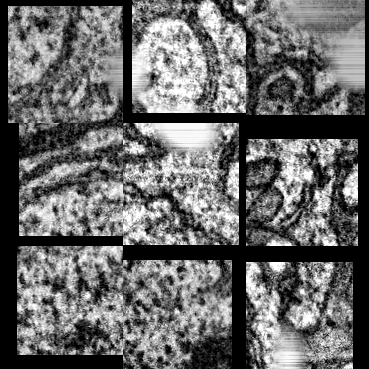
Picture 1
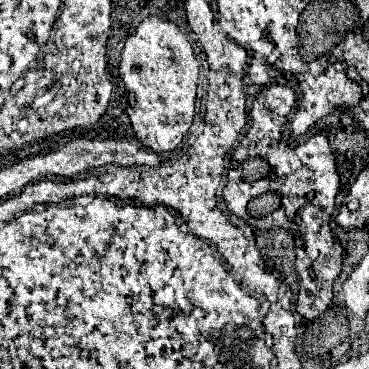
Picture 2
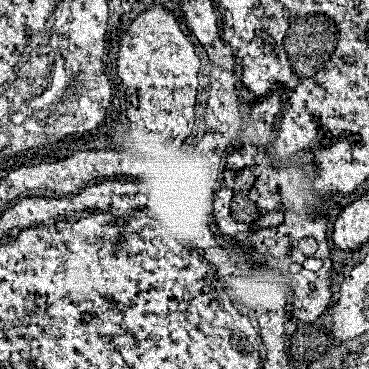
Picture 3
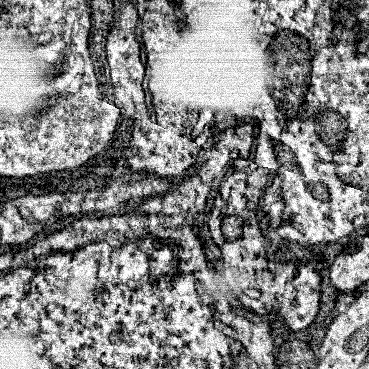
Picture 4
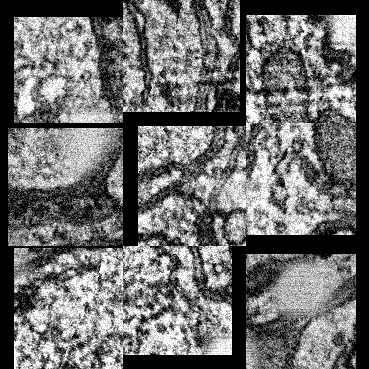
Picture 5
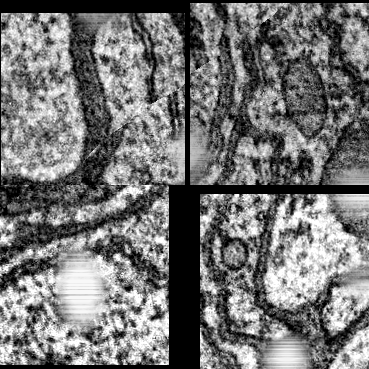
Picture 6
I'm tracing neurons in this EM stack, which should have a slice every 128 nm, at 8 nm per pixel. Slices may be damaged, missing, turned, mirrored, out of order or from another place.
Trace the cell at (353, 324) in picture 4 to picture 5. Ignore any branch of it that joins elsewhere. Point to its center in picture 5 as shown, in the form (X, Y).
(324, 339)

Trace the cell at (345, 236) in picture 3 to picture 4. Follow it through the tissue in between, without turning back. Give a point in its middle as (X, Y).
(355, 267)

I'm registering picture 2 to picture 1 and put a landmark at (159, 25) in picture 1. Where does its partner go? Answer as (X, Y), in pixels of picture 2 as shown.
(151, 35)

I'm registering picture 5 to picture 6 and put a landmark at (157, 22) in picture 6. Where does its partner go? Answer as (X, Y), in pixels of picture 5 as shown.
(155, 5)

